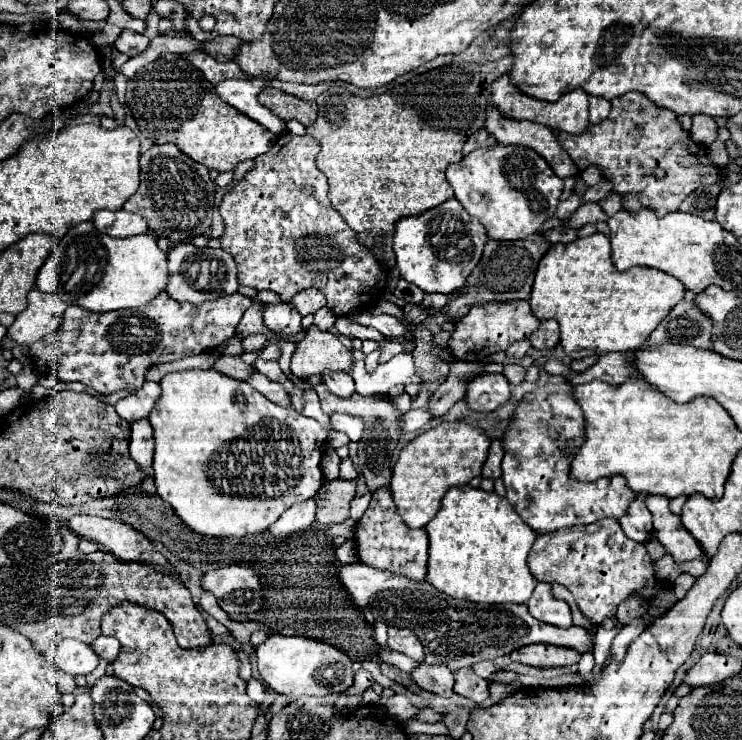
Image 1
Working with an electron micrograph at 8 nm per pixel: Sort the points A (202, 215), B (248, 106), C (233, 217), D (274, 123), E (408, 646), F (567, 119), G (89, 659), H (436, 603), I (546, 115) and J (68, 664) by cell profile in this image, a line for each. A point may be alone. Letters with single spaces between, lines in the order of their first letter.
A
B D
C
E
F I
G J
H

